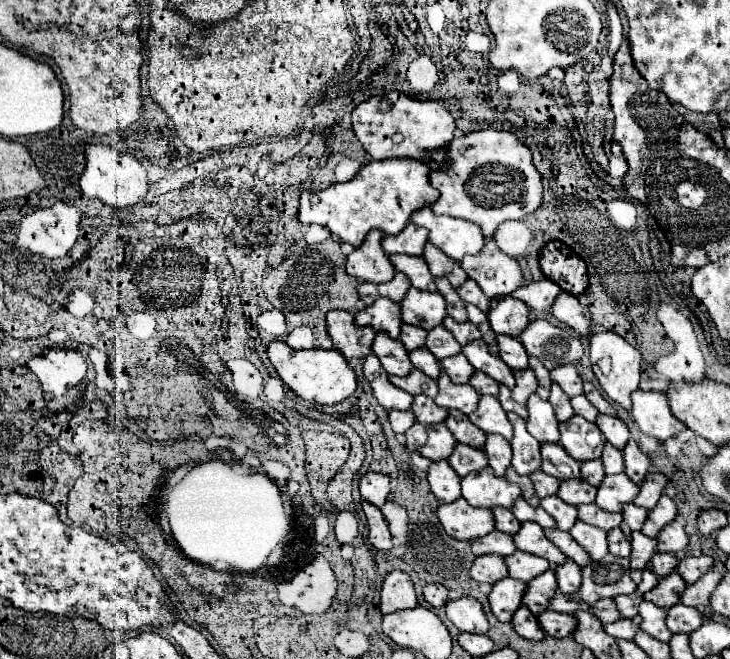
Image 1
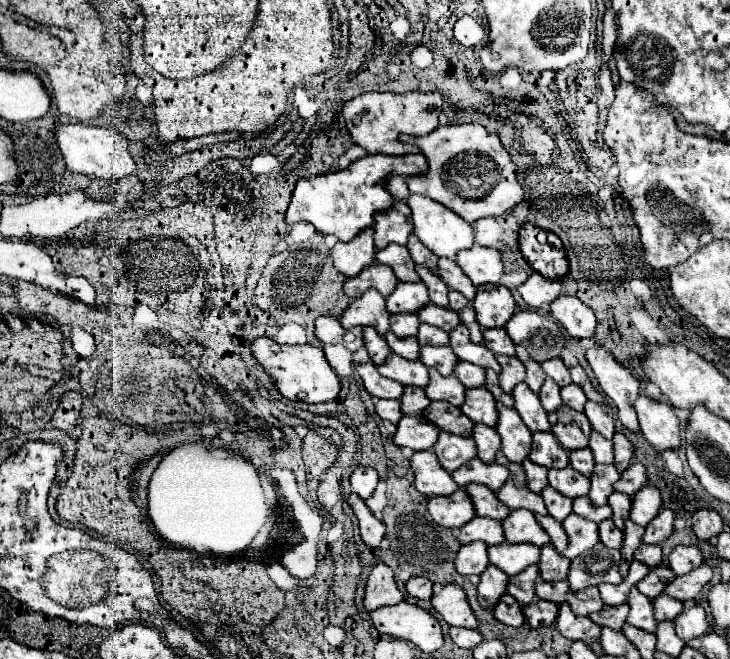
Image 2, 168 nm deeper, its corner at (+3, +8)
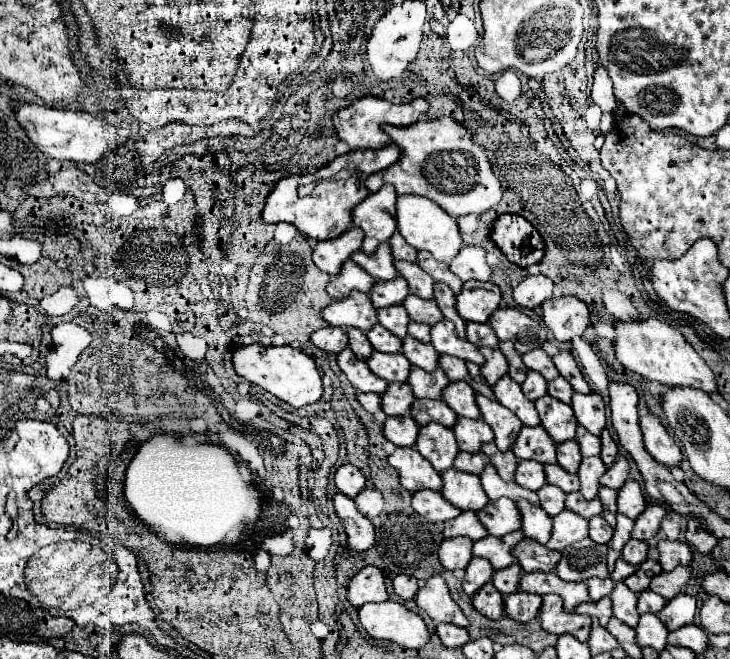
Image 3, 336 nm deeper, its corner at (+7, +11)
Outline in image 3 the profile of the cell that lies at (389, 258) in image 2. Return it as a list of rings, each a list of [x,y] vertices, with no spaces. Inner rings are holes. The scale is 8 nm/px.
[[[380,244],[374,254],[364,254],[364,252],[354,252],[352,262],[356,262],[362,270],[366,270],[372,278],[376,280],[392,280],[398,272],[394,268],[394,258],[388,252],[388,244]]]

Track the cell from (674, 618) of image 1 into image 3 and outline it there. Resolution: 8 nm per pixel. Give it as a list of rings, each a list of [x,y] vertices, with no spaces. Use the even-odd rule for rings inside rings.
[[[644,590],[638,594],[638,612],[640,614],[646,614],[646,612],[658,614],[660,608],[664,608],[664,604],[666,604],[666,600],[652,590]]]

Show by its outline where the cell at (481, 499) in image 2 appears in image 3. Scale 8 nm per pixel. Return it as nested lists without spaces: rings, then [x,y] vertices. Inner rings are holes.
[[[450,468],[444,470],[440,476],[444,482],[440,494],[456,508],[478,512],[480,508],[484,508],[484,504],[488,504],[488,498],[484,496],[484,490],[480,488],[480,480],[476,474]]]

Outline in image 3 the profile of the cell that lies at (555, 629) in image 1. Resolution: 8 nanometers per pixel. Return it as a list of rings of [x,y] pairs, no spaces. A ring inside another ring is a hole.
[[[514,592],[504,596],[504,612],[508,618],[516,622],[528,622],[538,616],[542,598],[538,594],[528,592]]]

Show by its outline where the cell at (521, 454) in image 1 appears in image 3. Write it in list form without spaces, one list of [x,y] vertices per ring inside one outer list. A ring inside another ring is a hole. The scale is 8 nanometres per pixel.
[[[476,394],[476,404],[480,408],[482,420],[494,430],[494,442],[500,448],[500,452],[510,450],[514,438],[522,428],[522,422],[508,408],[500,406],[496,400]]]

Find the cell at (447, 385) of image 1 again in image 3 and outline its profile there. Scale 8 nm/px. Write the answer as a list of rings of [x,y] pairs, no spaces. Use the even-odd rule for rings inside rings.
[[[414,366],[410,370],[408,384],[412,386],[412,392],[414,392],[416,398],[438,400],[440,388],[444,388],[444,384],[450,384],[450,380],[448,380],[448,376],[444,376],[442,368],[436,368],[434,372],[424,372],[424,370]]]

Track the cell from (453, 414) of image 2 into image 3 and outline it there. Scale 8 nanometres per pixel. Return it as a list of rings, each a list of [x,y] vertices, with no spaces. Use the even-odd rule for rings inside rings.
[[[414,400],[410,414],[412,414],[412,418],[416,420],[418,426],[438,422],[446,428],[452,428],[452,424],[458,418],[456,412],[452,412],[452,408],[448,408],[444,404],[444,400]]]

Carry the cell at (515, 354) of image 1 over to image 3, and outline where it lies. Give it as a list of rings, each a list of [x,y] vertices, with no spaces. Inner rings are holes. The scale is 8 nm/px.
[[[466,322],[466,338],[474,346],[498,348],[498,344],[500,344],[500,340],[496,340],[496,334],[492,332],[492,328],[488,324],[478,324],[478,322]]]

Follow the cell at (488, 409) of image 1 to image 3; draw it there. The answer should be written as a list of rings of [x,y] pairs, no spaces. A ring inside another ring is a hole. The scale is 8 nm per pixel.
[[[460,380],[460,382],[450,382],[444,390],[442,390],[442,400],[458,414],[464,418],[480,418],[480,410],[476,408],[476,400],[474,400],[474,392],[470,388],[468,382]]]

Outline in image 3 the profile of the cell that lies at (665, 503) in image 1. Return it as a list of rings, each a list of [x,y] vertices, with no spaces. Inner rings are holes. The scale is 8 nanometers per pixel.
[[[626,480],[624,486],[618,490],[618,512],[626,514],[628,518],[636,518],[646,508],[646,500],[642,488],[636,480]]]

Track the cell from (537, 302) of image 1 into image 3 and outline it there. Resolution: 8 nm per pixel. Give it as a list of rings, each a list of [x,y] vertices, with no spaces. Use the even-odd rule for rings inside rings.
[[[544,274],[528,276],[514,288],[514,300],[522,308],[538,308],[544,300],[552,298],[552,280]]]

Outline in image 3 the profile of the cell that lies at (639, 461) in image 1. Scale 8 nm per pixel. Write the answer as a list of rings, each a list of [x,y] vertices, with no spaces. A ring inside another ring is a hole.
[[[604,428],[604,430],[602,430],[602,434],[600,434],[600,442],[602,442],[602,452],[600,452],[600,458],[602,458],[602,462],[610,468],[610,466],[614,464],[614,460],[616,460],[618,448],[616,448],[614,440],[610,438],[610,432],[608,432],[606,428]]]

